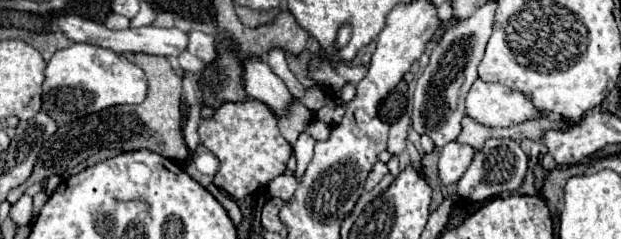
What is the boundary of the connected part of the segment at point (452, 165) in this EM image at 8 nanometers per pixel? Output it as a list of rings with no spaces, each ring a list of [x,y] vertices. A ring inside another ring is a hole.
[[[449,142],[443,146],[441,156],[439,156],[439,176],[443,184],[455,184],[463,172],[467,170],[467,166],[471,164],[475,150],[467,144],[459,144],[459,142]]]

